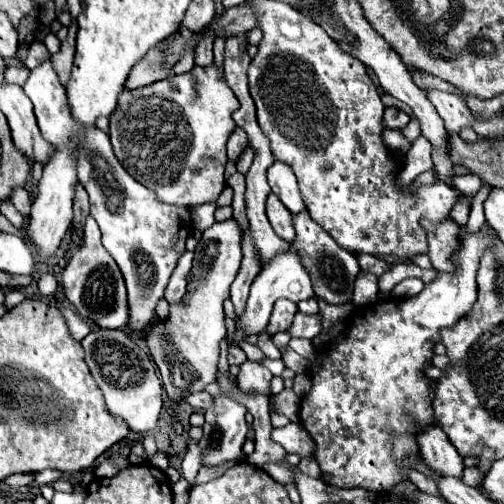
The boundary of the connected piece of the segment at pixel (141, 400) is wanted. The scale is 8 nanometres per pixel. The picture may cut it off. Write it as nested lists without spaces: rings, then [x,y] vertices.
[[[93,327],[93,331],[81,343],[85,349],[85,363],[103,391],[109,413],[127,421],[131,431],[153,431],[163,407],[163,387],[155,375],[151,357],[123,331]]]

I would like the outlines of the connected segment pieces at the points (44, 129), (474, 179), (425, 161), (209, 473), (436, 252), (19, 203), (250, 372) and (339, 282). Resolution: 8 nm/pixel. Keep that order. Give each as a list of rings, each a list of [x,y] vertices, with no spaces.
[[[45,61],[33,69],[23,89],[35,107],[37,125],[43,139],[57,149],[63,147],[69,141],[75,123],[71,119],[65,89],[59,83],[59,77],[53,71],[51,63]]]
[[[471,173],[469,175],[453,176],[451,182],[461,193],[471,193],[471,195],[475,195],[479,191],[481,183],[483,183],[479,175],[471,175]]]
[[[421,135],[421,137],[417,137],[417,141],[407,151],[407,163],[397,173],[397,183],[399,185],[411,185],[417,175],[429,171],[431,167],[433,167],[433,161],[431,161],[431,143]]]
[[[237,461],[224,462],[219,467],[206,468],[201,467],[196,477],[195,485],[207,483],[221,476],[229,467],[232,467]]]
[[[451,217],[439,221],[439,223],[431,223],[427,219],[421,219],[423,227],[427,229],[427,241],[429,241],[429,259],[433,263],[433,267],[439,271],[451,271],[453,265],[449,263],[451,253],[455,251],[455,245],[459,245],[457,237],[459,237],[459,227],[455,225],[455,221]]]
[[[15,189],[13,191],[13,195],[11,195],[11,203],[15,205],[15,209],[23,215],[23,217],[29,217],[29,213],[31,213],[31,205],[33,205],[33,199],[31,199],[31,195],[29,195],[29,191],[27,189]]]
[[[245,361],[241,365],[241,371],[237,375],[239,381],[239,389],[243,393],[261,393],[261,395],[269,395],[269,387],[271,387],[271,373],[255,363],[255,361]]]
[[[307,211],[295,215],[293,225],[295,225],[295,231],[297,231],[293,247],[303,255],[303,265],[307,269],[311,281],[313,281],[315,295],[329,305],[351,303],[353,301],[353,283],[355,283],[355,277],[359,273],[359,265],[357,265],[355,255],[351,255],[349,251],[339,247],[335,243],[335,239],[331,239],[331,235],[327,235],[327,231],[323,231],[323,227],[319,227],[309,217]]]

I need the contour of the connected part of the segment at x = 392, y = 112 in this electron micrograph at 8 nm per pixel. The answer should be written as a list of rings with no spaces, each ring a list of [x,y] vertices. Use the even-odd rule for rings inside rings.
[[[387,107],[385,109],[385,117],[383,117],[383,127],[385,129],[403,129],[409,123],[409,115],[395,109],[395,107]]]

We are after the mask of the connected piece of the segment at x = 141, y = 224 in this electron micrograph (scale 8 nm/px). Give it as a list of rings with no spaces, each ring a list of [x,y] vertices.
[[[91,129],[87,139],[83,139],[83,143],[79,147],[79,155],[83,153],[83,149],[87,149],[87,153],[89,153],[91,147],[93,147],[93,171],[79,171],[79,181],[89,193],[91,215],[95,217],[95,221],[101,229],[103,247],[117,261],[117,265],[125,277],[127,295],[129,295],[129,311],[131,311],[129,327],[135,331],[141,331],[153,323],[155,305],[163,297],[163,289],[169,281],[169,275],[173,273],[173,269],[177,265],[177,259],[185,253],[185,241],[189,237],[189,227],[191,227],[191,213],[189,213],[189,207],[173,207],[173,205],[159,203],[157,195],[151,189],[137,183],[117,161],[107,133],[103,133],[99,129]]]

